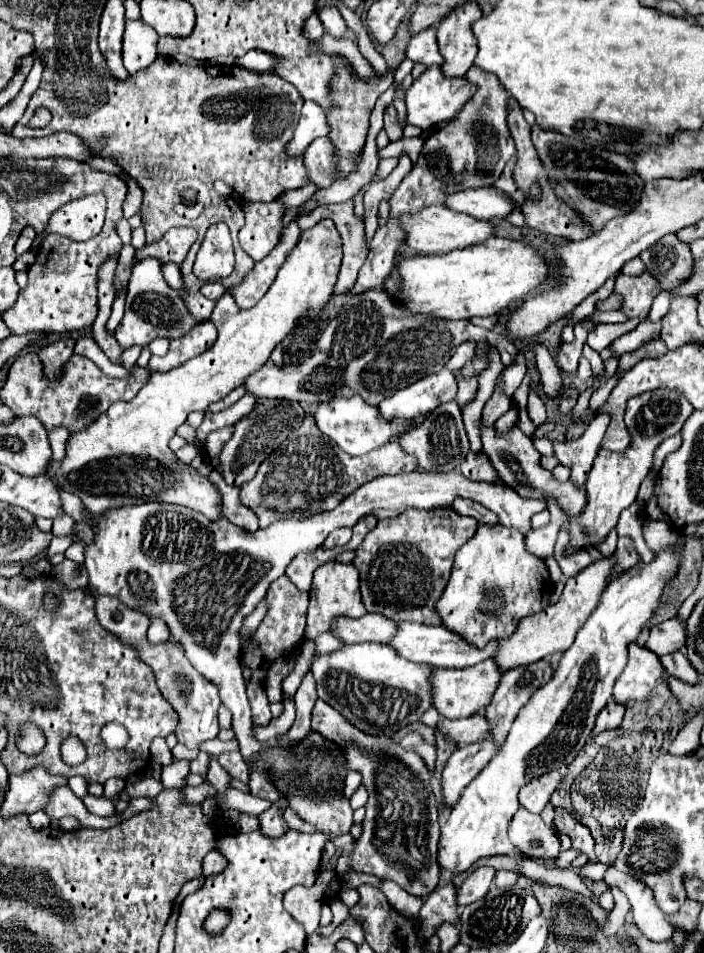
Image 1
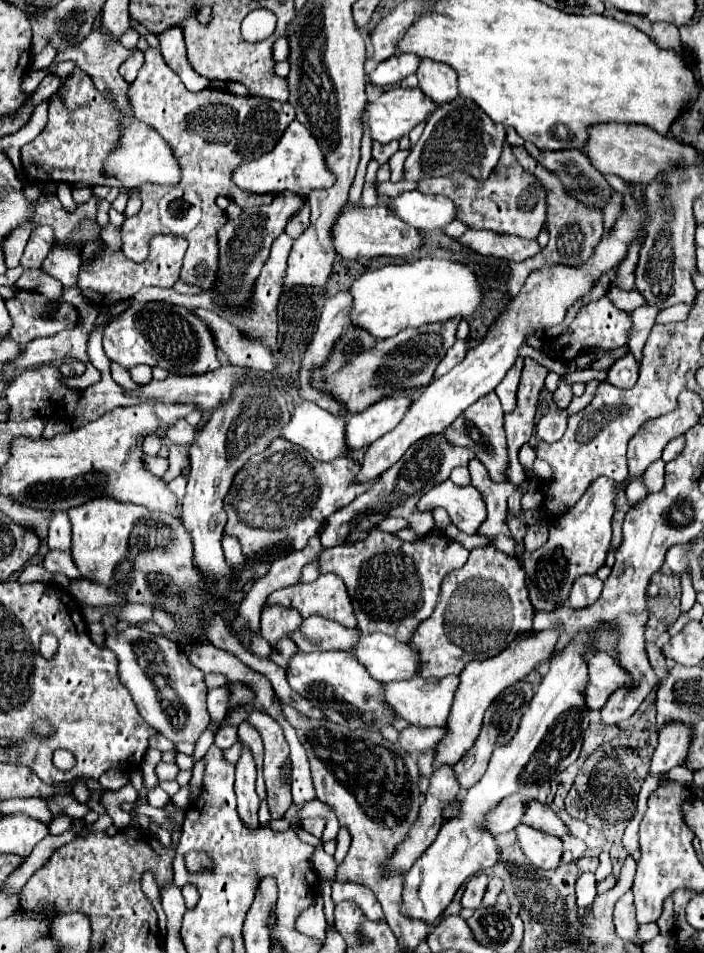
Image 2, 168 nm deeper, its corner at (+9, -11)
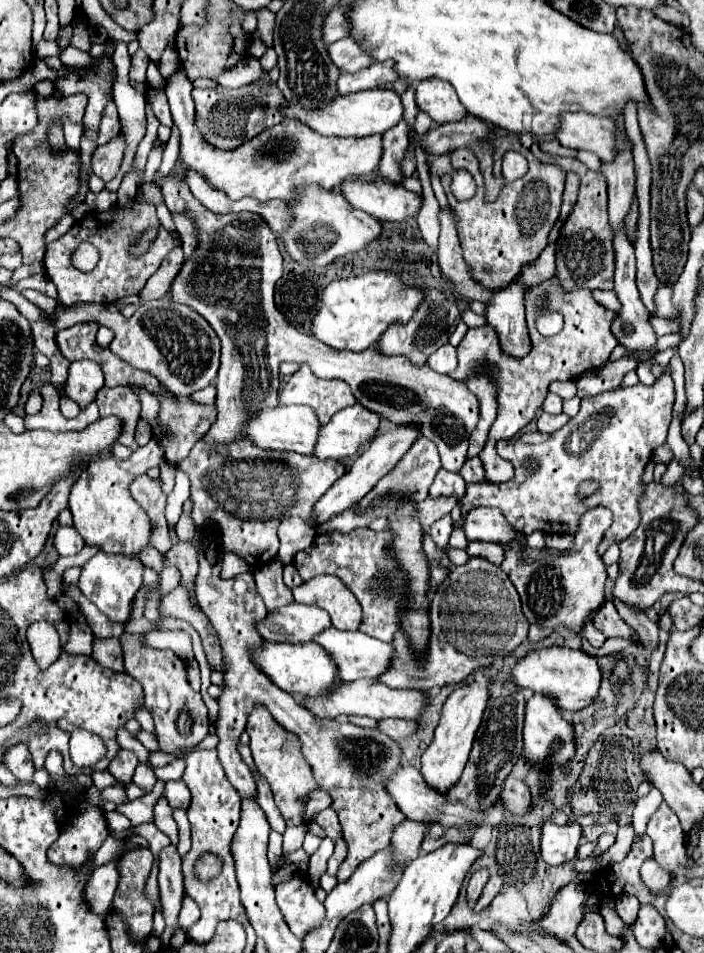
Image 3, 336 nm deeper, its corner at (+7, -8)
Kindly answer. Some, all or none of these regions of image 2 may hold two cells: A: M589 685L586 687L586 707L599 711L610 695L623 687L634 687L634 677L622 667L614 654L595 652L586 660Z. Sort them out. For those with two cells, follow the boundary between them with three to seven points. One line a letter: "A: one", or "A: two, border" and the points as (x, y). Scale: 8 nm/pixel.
A: one

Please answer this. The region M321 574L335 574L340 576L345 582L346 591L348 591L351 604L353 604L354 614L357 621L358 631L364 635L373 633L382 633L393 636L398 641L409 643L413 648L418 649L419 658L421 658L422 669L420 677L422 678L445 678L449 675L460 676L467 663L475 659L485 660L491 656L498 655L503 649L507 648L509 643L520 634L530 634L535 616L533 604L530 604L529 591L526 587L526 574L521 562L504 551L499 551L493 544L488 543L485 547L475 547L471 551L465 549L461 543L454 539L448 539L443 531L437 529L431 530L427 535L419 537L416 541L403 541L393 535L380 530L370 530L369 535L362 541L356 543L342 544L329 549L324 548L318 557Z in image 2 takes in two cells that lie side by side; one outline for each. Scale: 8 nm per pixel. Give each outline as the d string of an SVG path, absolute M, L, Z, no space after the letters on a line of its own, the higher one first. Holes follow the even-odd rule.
M370 530L369 535L356 543L342 544L329 549L324 548L318 557L321 574L335 574L345 582L358 631L364 635L382 633L393 636L398 641L409 643L419 623L428 619L436 609L440 587L444 577L451 570L463 566L468 561L470 551L454 539L448 539L443 531L431 530L427 535L419 537L416 541L403 541L393 535L380 530Z
M490 543L485 547L475 547L475 549L472 549L469 553L468 561L466 561L462 567L451 570L450 573L444 577L444 582L442 582L440 587L436 609L433 610L433 613L428 619L424 619L424 621L419 623L419 627L417 627L413 634L413 639L410 641L413 648L418 649L419 658L421 658L422 669L420 677L441 679L449 675L460 676L464 667L467 666L467 663L470 661L474 661L475 659L485 660L491 656L498 655L503 649L507 648L516 636L520 634L530 634L536 612L534 611L533 604L530 604L529 591L526 587L525 580L526 574L523 566L514 556L508 555L504 551L499 551Z

